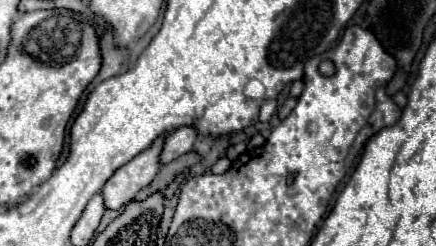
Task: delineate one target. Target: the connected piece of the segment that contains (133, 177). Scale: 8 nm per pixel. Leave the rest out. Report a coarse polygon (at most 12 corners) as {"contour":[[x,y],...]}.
{"contour":[[164,137],[122,165],[102,189],[106,209],[124,207],[160,169]]}

